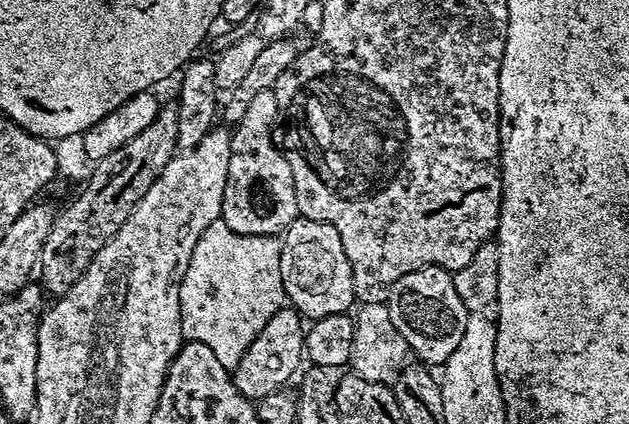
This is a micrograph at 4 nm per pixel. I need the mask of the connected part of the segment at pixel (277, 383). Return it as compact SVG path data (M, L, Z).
M282 306L280 310L259 330L259 334L247 346L241 355L241 361L232 369L233 385L247 397L248 400L258 401L275 390L286 387L293 375L296 377L302 371L301 362L306 359L305 333L306 321L300 312L292 306Z

